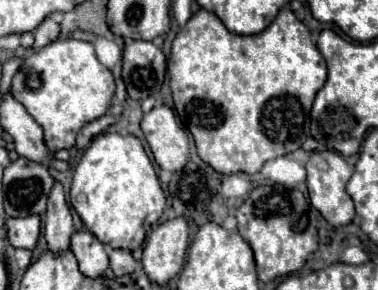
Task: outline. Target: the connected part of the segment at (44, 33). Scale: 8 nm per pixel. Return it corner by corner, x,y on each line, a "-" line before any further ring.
46,17
46,19
36,27
36,31
34,31
34,39
36,39
36,41
34,41
34,45
32,45
32,51
38,51
38,49
42,49
44,45
56,41
58,35
60,35
60,25
58,25
54,19

